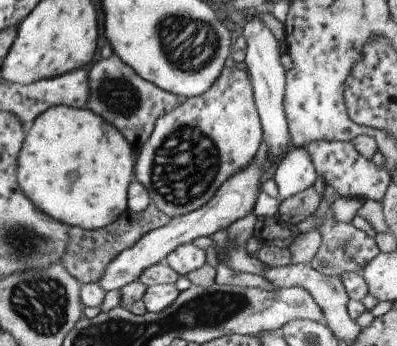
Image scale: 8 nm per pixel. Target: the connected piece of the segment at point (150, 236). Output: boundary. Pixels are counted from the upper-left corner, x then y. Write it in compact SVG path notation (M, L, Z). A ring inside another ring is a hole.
M255 156L253 162L245 170L241 170L235 176L231 176L229 180L225 180L215 196L205 206L186 215L173 217L169 224L144 234L132 247L121 252L113 262L109 263L101 280L98 280L99 284L103 286L103 290L106 293L109 290L121 290L124 286L138 280L147 268L165 260L166 256L179 245L192 243L199 237L212 236L219 230L227 229L239 218L247 216L253 211L256 198L261 191L260 179L264 172L263 165L256 160Z

